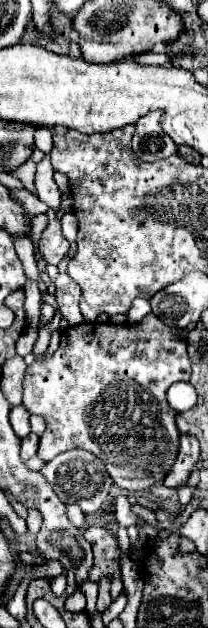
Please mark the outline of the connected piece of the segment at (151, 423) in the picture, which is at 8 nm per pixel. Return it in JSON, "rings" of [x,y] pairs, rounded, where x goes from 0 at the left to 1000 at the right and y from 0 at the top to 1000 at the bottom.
{"rings":[[[707,500],[668,516],[380,516],[303,525],[284,557],[207,576],[159,576],[120,592],[111,646],[149,659],[188,659],[226,672],[226,685],[188,697],[178,726],[216,736],[351,713],[447,720],[505,736],[505,745],[572,777],[668,783],[764,771],[813,752],[851,717],[861,685],[841,675],[851,656],[803,643],[793,624],[851,605],[918,602],[918,576],[889,554],[870,522],[774,516],[755,503]]]}

